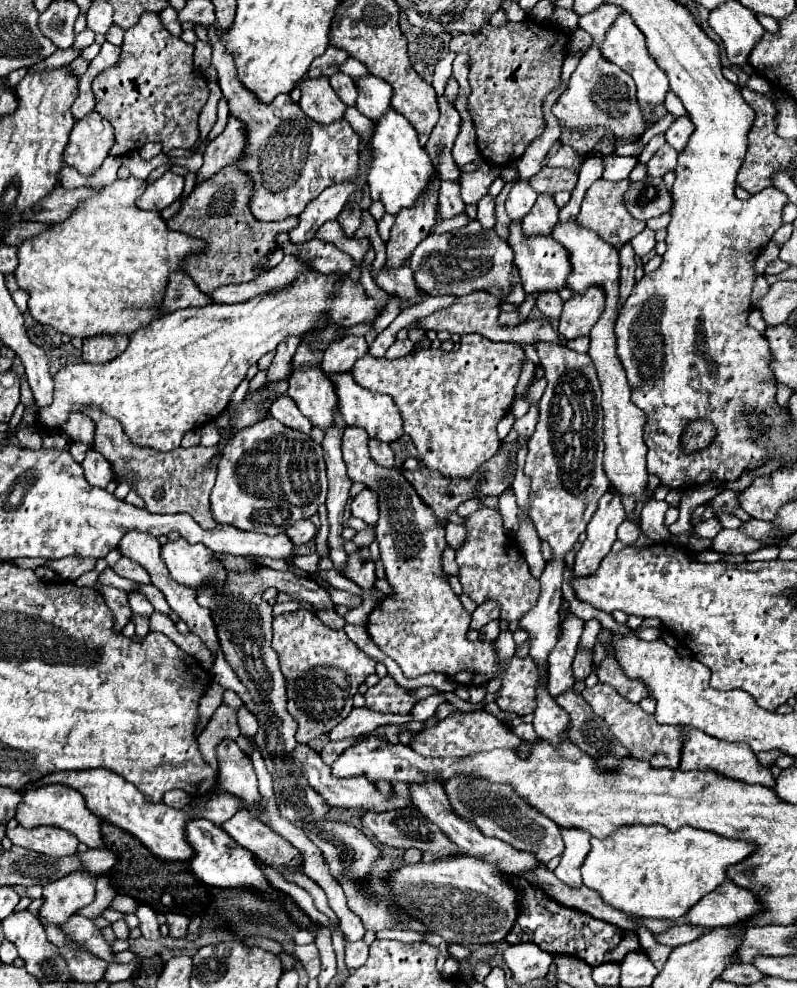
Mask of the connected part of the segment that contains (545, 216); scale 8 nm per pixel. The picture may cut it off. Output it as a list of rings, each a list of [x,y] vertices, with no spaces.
[[[538,195],[532,211],[522,219],[524,237],[548,237],[558,223],[558,207],[554,205],[552,195]]]

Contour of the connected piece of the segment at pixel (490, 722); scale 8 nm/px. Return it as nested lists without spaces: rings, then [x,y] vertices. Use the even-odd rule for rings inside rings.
[[[458,711],[454,715],[448,715],[446,719],[438,721],[432,729],[420,731],[418,737],[412,739],[410,747],[414,747],[414,751],[422,757],[464,757],[470,753],[492,751],[498,747],[514,747],[526,753],[526,743],[518,739],[506,723],[499,721],[486,711],[470,711],[470,713]]]

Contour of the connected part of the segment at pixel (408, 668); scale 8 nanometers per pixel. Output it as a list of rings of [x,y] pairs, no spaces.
[[[346,427],[342,435],[342,453],[348,465],[348,473],[352,481],[366,483],[368,489],[376,491],[380,497],[380,519],[376,523],[376,537],[380,543],[380,555],[386,569],[386,577],[394,587],[392,595],[386,595],[368,617],[368,633],[372,641],[390,655],[402,669],[406,677],[418,677],[424,673],[446,673],[452,681],[460,685],[482,685],[490,681],[498,671],[498,659],[494,651],[494,643],[468,641],[466,633],[470,627],[470,613],[458,601],[458,595],[450,589],[444,579],[444,571],[440,567],[440,553],[446,547],[446,531],[442,523],[417,495],[412,485],[404,478],[400,470],[378,467],[368,453],[368,433],[360,427]]]

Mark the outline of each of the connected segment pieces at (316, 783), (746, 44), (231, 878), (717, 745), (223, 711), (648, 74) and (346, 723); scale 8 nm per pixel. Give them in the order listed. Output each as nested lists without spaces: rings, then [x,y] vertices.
[[[298,743],[292,751],[292,761],[294,765],[298,765],[298,769],[302,769],[302,775],[306,777],[306,781],[310,783],[312,789],[316,789],[326,803],[330,805],[344,805],[344,807],[364,807],[366,811],[390,811],[390,809],[398,809],[398,807],[406,807],[408,801],[400,801],[400,797],[394,797],[392,801],[386,801],[386,797],[382,797],[382,793],[376,791],[374,783],[370,783],[366,777],[334,777],[332,769],[320,759],[320,755],[310,749],[304,743]]]
[[[728,1],[714,9],[710,13],[710,27],[720,35],[732,65],[746,65],[752,49],[766,33],[758,17],[740,1]]]
[[[192,819],[186,823],[186,839],[190,847],[194,849],[194,855],[190,859],[190,869],[194,875],[204,881],[206,885],[216,887],[250,887],[258,889],[262,893],[274,893],[272,885],[262,875],[260,867],[254,861],[254,855],[248,849],[242,849],[226,831],[222,831],[218,825],[214,825],[208,819]]]
[[[684,727],[682,729],[682,753],[680,753],[680,769],[692,771],[692,769],[714,769],[716,773],[722,773],[726,777],[732,777],[736,781],[744,783],[758,783],[766,787],[774,787],[774,777],[766,767],[762,767],[756,759],[756,755],[744,745],[744,743],[726,743],[720,739],[714,739],[706,733],[702,733],[696,727]]]
[[[222,705],[212,721],[206,725],[206,729],[202,731],[202,735],[198,737],[198,745],[200,745],[200,753],[202,753],[205,761],[218,772],[218,758],[214,747],[224,741],[224,739],[236,739],[240,735],[238,723],[236,723],[236,715],[234,709]]]
[[[622,13],[614,25],[610,27],[610,31],[606,33],[606,41],[602,43],[602,55],[616,63],[618,67],[622,67],[626,73],[630,73],[636,81],[636,87],[638,87],[638,103],[642,103],[642,109],[646,113],[646,117],[650,117],[650,107],[658,105],[664,101],[664,95],[668,91],[668,77],[666,73],[658,67],[656,59],[648,53],[646,49],[646,41],[644,41],[644,33],[634,25],[632,17],[628,13]]]
[[[354,707],[350,711],[350,715],[328,733],[328,741],[342,741],[342,739],[358,737],[358,735],[368,735],[368,733],[376,731],[380,725],[408,723],[408,721],[410,721],[410,715],[374,713],[374,711],[366,709],[366,707]]]

